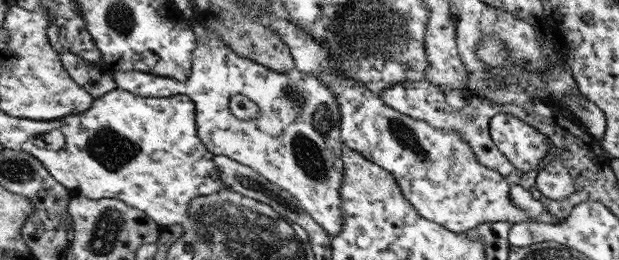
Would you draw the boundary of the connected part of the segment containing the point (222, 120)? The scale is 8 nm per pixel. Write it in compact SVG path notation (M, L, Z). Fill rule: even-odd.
M205 26L206 32L208 32L206 40L200 41L196 44L196 49L194 51L194 63L191 68L191 75L184 81L176 81L167 77L153 76L151 73L142 72L113 72L111 74L112 79L117 83L117 88L122 89L131 93L136 93L138 96L143 96L147 98L169 98L172 95L186 95L192 100L192 103L196 105L196 124L198 125L198 135L200 140L206 144L206 147L215 153L215 156L222 155L243 164L244 166L249 166L256 172L260 174L262 178L266 178L268 182L280 186L282 189L290 192L294 198L297 198L303 209L308 212L308 214L333 238L336 237L343 228L344 212L341 209L341 188L344 180L344 165L341 157L341 148L344 146L342 139L342 129L339 127L343 120L343 114L340 113L340 101L336 101L335 94L331 90L324 87L324 83L320 79L316 79L314 75L310 73L300 73L298 69L294 68L288 73L278 73L276 70L267 68L267 66L260 65L258 61L252 61L247 57L240 57L240 54L234 53L226 42L220 39L220 34L207 28ZM234 94L244 94L249 99L254 101L256 105L260 108L260 114L258 118L254 121L242 121L232 115L229 110L229 100L230 96Z

